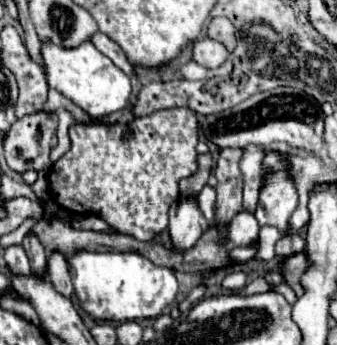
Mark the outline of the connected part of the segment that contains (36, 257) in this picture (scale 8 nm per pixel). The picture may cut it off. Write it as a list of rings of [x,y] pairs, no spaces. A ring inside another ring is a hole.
[[[28,233],[24,237],[24,243],[22,247],[26,249],[26,255],[30,259],[30,265],[32,265],[32,273],[36,277],[44,277],[46,275],[46,265],[48,265],[48,255],[44,251],[44,247],[40,245],[40,241],[36,241],[36,237],[32,237],[32,233]]]

